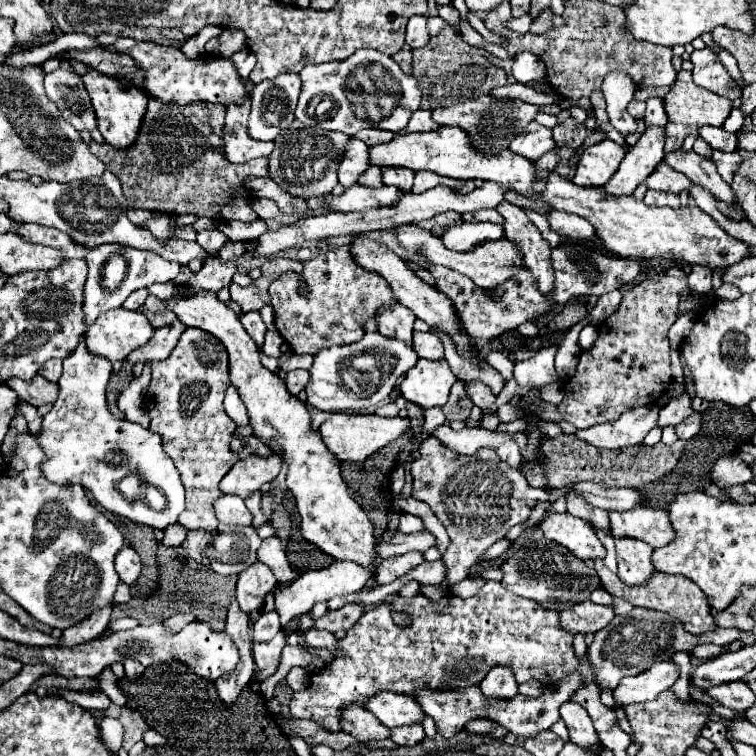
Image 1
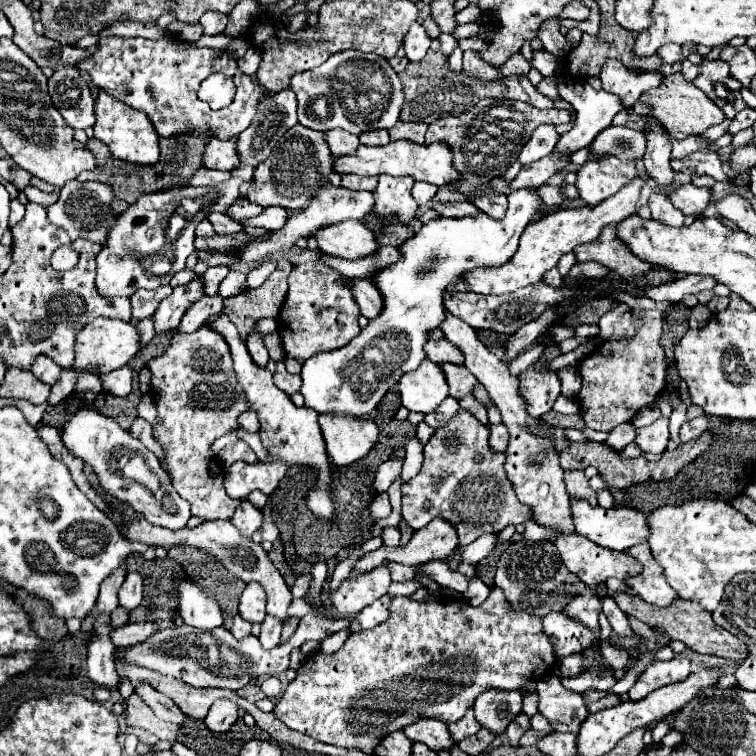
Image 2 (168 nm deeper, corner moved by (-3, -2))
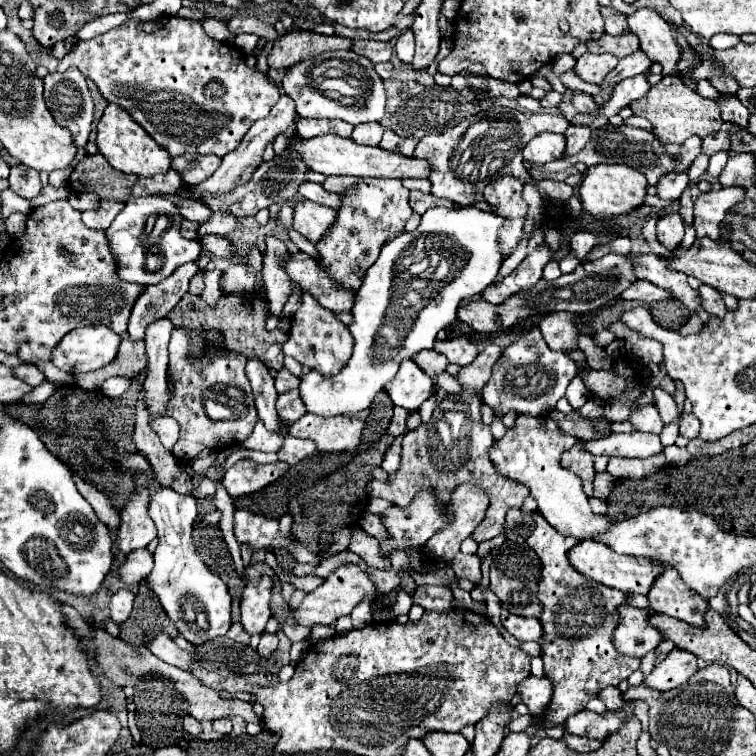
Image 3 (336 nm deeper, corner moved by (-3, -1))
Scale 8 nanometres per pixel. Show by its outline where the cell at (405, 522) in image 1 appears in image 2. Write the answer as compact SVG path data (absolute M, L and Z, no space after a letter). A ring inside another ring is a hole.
M384 527L382 529L382 543L388 547L398 547L400 545L400 529L398 527Z

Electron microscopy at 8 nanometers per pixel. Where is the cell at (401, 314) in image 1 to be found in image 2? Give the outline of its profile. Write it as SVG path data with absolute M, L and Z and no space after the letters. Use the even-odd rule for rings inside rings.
M348 279L348 285L352 285L352 295L356 297L356 305L360 313L368 319L374 319L384 305L376 285L370 279L354 279L354 283L350 283Z

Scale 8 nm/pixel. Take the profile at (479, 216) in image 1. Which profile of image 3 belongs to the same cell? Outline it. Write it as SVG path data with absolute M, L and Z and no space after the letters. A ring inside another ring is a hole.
M416 190L410 192L410 204L412 204L412 210L416 214L424 214L426 210L430 210L434 206L444 206L444 208L454 208L456 206L452 200L428 196L428 194L422 194L422 192L416 192Z

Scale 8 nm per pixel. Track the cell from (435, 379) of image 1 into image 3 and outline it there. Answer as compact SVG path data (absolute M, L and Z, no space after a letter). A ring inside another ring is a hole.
M404 360L392 382L388 382L386 392L390 394L396 406L406 408L408 412L418 410L426 400L432 398L434 384L432 378L412 360Z

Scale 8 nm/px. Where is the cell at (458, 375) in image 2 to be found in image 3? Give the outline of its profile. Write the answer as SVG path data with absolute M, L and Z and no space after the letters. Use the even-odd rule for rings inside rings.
M424 350L414 358L416 364L420 364L420 368L424 368L424 372L428 372L430 378L436 378L438 374L446 372L448 366L448 358L444 354L438 354L436 350Z

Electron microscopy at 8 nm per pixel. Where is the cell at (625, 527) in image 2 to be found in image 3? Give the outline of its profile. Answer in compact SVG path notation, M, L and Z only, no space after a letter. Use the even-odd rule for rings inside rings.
M520 414L516 428L508 430L506 436L492 446L492 462L498 464L500 474L530 488L530 494L538 502L538 510L548 520L548 524L552 524L560 534L574 536L576 540L584 542L608 532L614 520L604 514L594 514L588 496L582 490L582 480L560 466L562 452L574 446L574 442L576 438L562 434L550 416L534 418Z

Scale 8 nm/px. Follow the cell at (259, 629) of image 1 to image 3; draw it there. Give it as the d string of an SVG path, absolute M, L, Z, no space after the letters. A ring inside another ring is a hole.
M264 632L262 638L260 638L260 644L258 644L258 652L262 656L270 656L276 650L276 646L278 646L278 634Z

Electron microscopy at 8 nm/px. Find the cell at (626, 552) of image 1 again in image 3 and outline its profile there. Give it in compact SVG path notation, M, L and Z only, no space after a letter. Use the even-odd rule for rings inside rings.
M658 560L652 562L662 566L662 574L654 580L650 592L646 594L650 600L650 608L660 614L686 620L688 624L702 626L708 602L704 602L704 598L696 596L694 592L688 592L688 588L684 588L680 576L676 576L676 570L672 566L662 564Z

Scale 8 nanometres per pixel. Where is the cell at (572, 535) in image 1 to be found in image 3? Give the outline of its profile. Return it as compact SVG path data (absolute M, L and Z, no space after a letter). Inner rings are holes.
M578 542L570 552L568 552L568 560L574 566L574 570L578 570L582 576L622 590L622 592L638 592L638 594L646 594L648 588L652 586L652 580L656 580L656 576L660 574L660 566L652 564L648 558L634 558L634 556L622 556L616 554L612 548L608 548L602 542Z

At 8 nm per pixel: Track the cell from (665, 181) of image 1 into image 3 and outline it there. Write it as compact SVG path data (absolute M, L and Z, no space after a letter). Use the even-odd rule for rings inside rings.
M720 188L700 194L694 200L694 228L696 236L710 236L720 240L720 228L726 224L726 212L744 200L744 190L740 188Z

